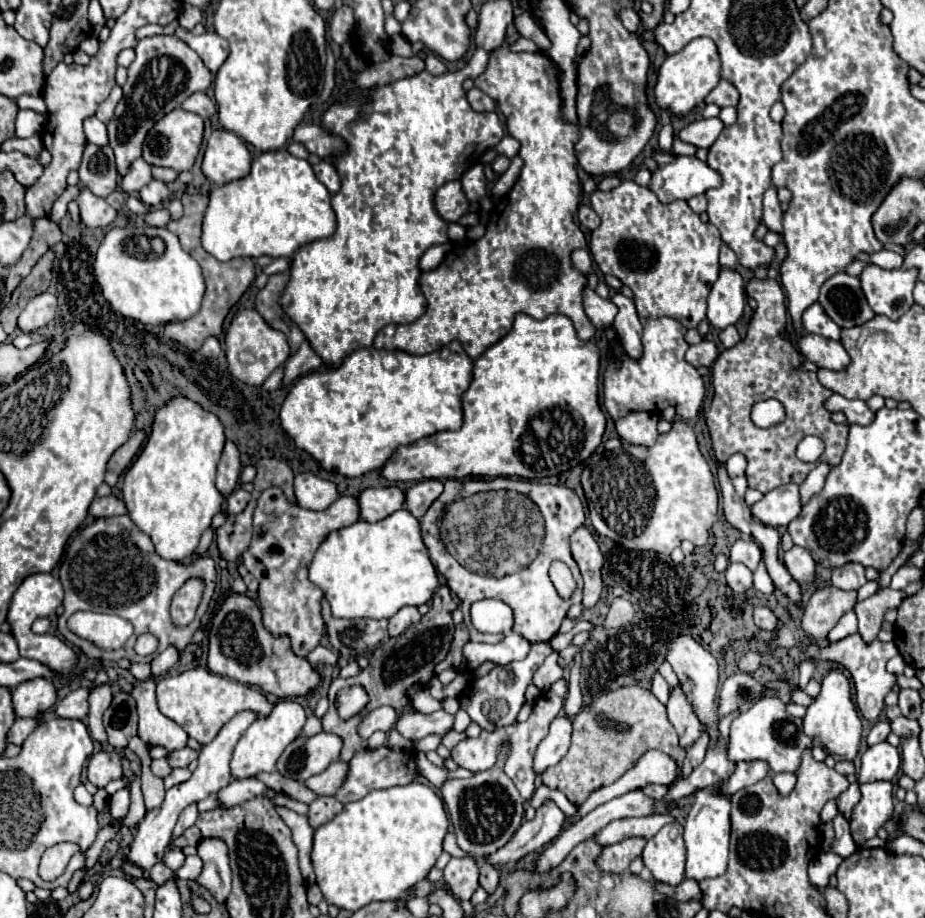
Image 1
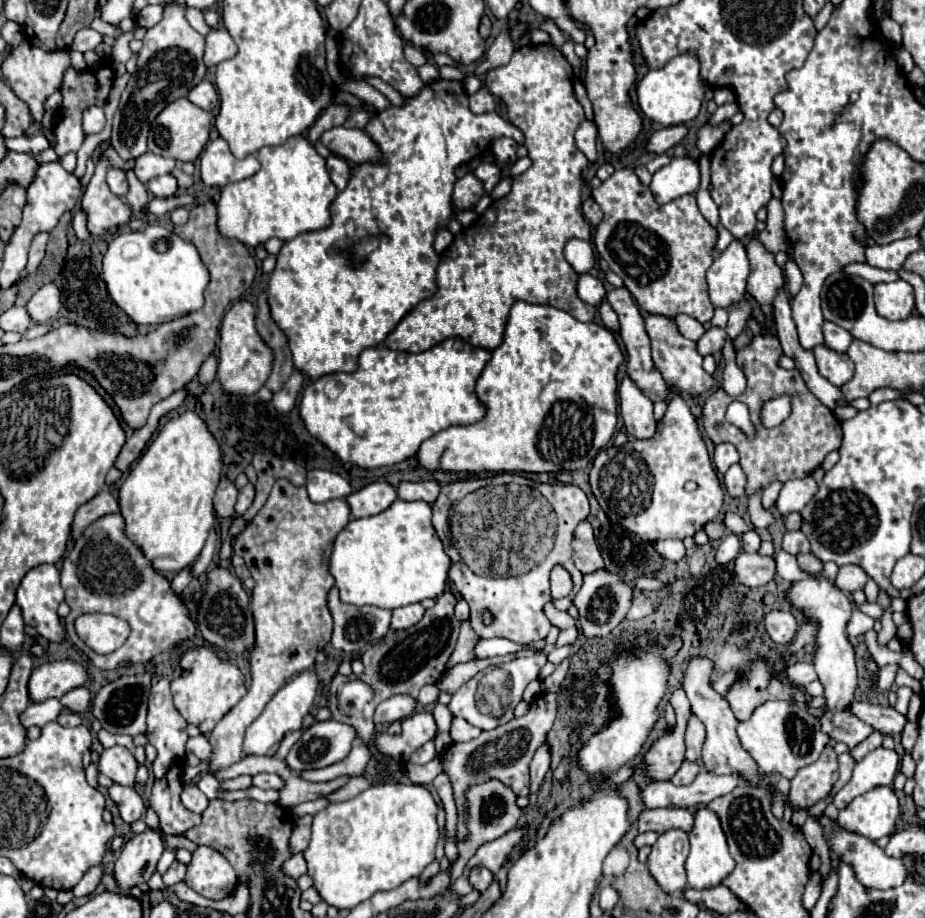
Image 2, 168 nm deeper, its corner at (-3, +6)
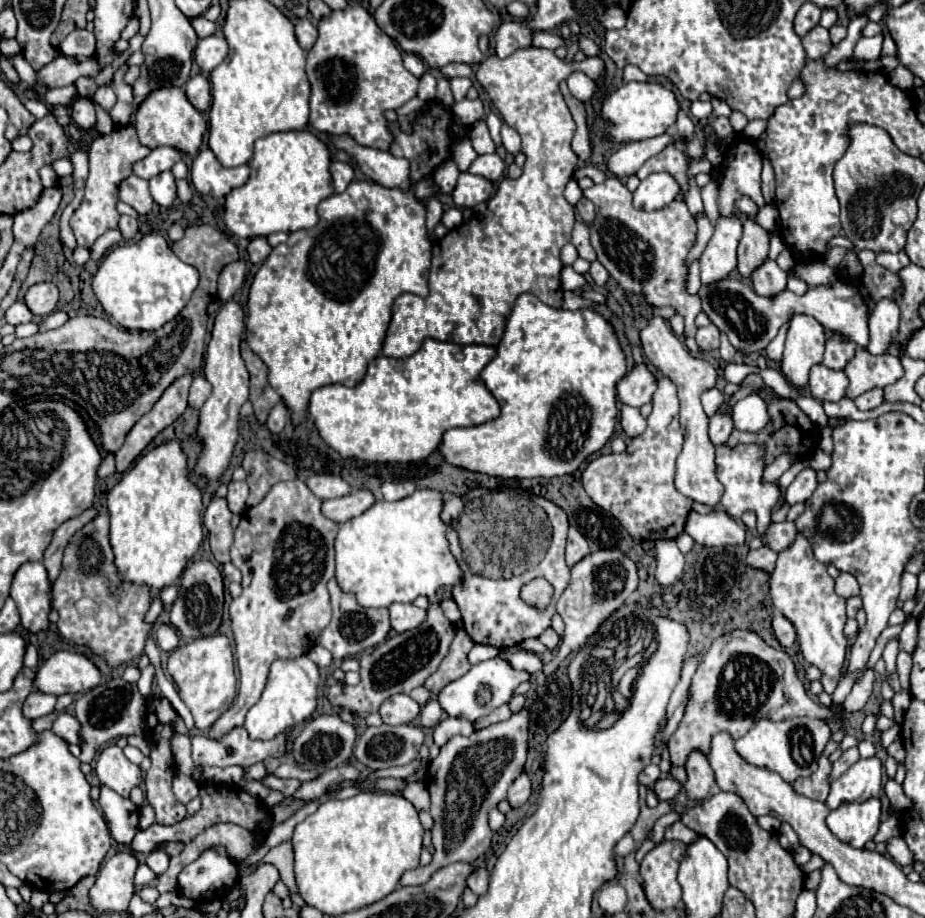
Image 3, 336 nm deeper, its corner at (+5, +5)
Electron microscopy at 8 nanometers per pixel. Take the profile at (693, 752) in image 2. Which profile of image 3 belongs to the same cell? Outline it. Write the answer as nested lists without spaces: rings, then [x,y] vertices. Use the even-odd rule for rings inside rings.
[[[693,750],[685,762],[685,772],[687,772],[687,782],[685,782],[687,796],[691,800],[707,798],[711,792],[711,786],[715,782],[715,776],[707,762],[707,756],[699,750]]]

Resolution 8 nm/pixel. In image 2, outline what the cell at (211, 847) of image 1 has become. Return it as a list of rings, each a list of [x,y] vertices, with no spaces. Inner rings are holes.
[[[203,845],[203,847],[197,847],[197,851],[193,853],[193,859],[187,867],[185,883],[207,899],[211,899],[213,893],[217,891],[217,897],[213,901],[219,901],[229,897],[235,891],[237,875],[235,875],[235,869],[221,853]]]

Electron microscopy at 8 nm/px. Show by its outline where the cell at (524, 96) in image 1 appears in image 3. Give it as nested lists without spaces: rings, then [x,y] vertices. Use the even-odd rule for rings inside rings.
[[[521,48],[507,58],[489,56],[483,60],[475,72],[479,84],[485,88],[495,108],[499,110],[505,124],[513,126],[521,136],[521,152],[527,156],[523,174],[519,178],[505,176],[495,190],[495,194],[487,202],[487,210],[483,216],[471,216],[461,226],[449,230],[441,240],[433,246],[433,264],[429,274],[429,296],[411,296],[403,294],[393,304],[393,318],[387,330],[387,338],[383,344],[383,354],[393,358],[407,358],[421,348],[425,338],[435,338],[443,342],[455,344],[485,344],[497,346],[507,316],[519,294],[529,292],[535,294],[541,302],[553,308],[561,308],[563,304],[563,288],[561,288],[561,262],[559,250],[571,240],[571,230],[575,224],[575,208],[563,198],[563,188],[567,180],[577,170],[577,156],[571,150],[571,138],[575,134],[575,122],[571,112],[563,100],[559,90],[559,82],[565,80],[573,71],[581,71],[591,79],[596,79],[603,72],[603,60],[599,57],[586,57],[582,61],[567,64],[559,60],[547,48]]]

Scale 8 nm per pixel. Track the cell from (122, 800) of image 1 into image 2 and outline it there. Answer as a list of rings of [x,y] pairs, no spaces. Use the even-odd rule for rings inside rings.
[[[111,785],[109,787],[109,797],[117,805],[119,815],[127,825],[131,825],[131,823],[135,823],[135,821],[139,821],[143,817],[145,803],[143,803],[141,795],[135,789],[121,787],[121,785]]]

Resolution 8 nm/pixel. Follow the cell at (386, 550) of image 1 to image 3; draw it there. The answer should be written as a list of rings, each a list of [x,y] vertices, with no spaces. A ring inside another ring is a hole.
[[[415,490],[411,496],[387,502],[377,500],[367,512],[341,524],[335,538],[335,566],[337,584],[341,590],[355,594],[357,604],[365,608],[391,606],[393,602],[413,602],[417,596],[433,598],[441,586],[453,586],[461,578],[461,570],[449,552],[449,542],[445,538],[447,524],[441,522],[443,496],[437,490]]]

